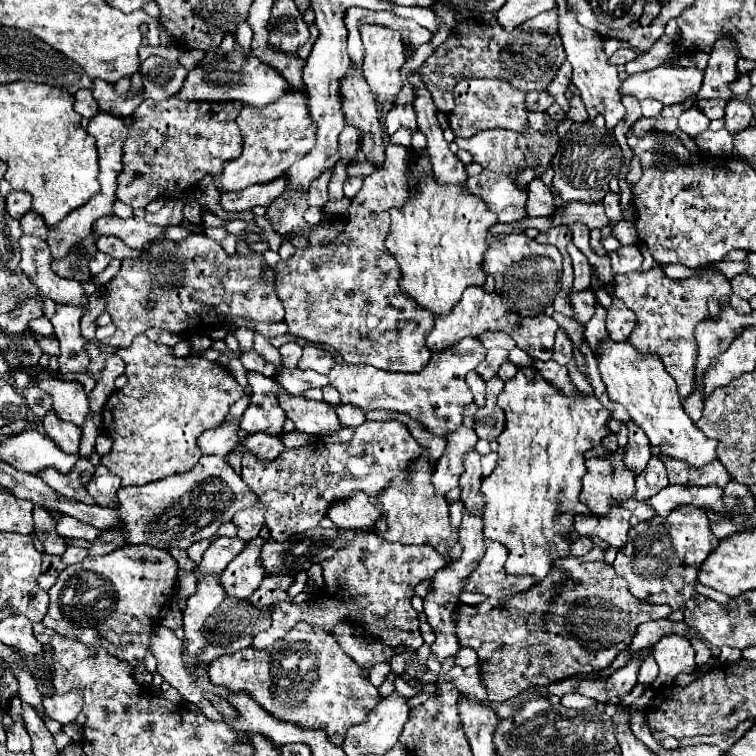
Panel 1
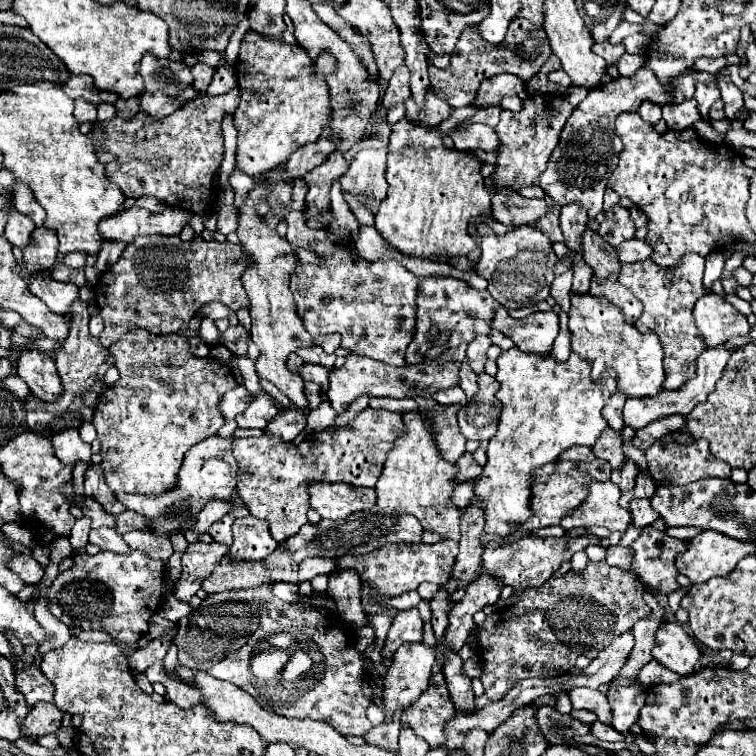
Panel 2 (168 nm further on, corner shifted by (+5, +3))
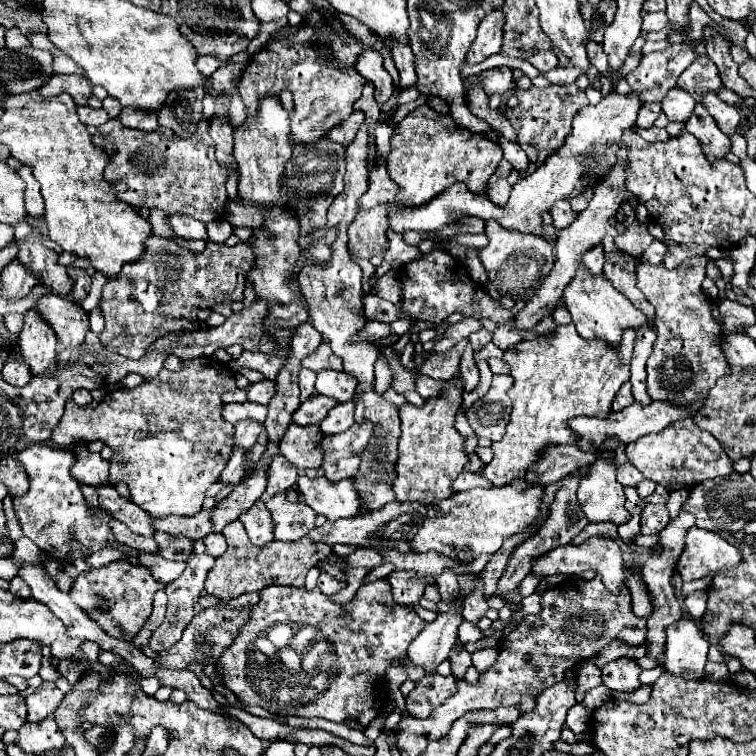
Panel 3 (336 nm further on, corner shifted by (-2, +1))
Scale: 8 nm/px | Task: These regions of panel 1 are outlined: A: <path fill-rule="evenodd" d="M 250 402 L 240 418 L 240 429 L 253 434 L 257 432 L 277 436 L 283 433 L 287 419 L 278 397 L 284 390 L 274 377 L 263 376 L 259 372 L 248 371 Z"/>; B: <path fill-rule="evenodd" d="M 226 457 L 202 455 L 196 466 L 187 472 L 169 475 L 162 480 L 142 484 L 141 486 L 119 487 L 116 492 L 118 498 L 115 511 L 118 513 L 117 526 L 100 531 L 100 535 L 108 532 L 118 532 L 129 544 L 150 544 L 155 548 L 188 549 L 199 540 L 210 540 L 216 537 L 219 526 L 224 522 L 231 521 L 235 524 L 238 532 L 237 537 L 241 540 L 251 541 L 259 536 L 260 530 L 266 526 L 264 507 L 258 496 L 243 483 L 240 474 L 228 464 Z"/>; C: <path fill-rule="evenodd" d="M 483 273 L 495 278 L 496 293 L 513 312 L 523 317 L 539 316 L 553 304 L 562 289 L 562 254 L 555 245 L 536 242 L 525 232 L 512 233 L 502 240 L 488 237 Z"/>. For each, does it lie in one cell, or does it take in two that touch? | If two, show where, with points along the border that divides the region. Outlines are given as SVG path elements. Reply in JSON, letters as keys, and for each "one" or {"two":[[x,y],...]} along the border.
{"A":"one","B":{"two":[[258,500],[249,508],[237,511],[231,520]]},"C":"one"}

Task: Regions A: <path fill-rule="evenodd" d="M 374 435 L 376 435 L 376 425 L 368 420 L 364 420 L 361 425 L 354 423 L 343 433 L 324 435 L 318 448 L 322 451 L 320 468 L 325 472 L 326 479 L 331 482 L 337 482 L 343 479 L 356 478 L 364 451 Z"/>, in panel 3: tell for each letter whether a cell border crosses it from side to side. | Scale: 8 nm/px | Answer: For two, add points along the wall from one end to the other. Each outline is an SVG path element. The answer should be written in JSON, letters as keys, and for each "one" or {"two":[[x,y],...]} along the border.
{"A":"one"}

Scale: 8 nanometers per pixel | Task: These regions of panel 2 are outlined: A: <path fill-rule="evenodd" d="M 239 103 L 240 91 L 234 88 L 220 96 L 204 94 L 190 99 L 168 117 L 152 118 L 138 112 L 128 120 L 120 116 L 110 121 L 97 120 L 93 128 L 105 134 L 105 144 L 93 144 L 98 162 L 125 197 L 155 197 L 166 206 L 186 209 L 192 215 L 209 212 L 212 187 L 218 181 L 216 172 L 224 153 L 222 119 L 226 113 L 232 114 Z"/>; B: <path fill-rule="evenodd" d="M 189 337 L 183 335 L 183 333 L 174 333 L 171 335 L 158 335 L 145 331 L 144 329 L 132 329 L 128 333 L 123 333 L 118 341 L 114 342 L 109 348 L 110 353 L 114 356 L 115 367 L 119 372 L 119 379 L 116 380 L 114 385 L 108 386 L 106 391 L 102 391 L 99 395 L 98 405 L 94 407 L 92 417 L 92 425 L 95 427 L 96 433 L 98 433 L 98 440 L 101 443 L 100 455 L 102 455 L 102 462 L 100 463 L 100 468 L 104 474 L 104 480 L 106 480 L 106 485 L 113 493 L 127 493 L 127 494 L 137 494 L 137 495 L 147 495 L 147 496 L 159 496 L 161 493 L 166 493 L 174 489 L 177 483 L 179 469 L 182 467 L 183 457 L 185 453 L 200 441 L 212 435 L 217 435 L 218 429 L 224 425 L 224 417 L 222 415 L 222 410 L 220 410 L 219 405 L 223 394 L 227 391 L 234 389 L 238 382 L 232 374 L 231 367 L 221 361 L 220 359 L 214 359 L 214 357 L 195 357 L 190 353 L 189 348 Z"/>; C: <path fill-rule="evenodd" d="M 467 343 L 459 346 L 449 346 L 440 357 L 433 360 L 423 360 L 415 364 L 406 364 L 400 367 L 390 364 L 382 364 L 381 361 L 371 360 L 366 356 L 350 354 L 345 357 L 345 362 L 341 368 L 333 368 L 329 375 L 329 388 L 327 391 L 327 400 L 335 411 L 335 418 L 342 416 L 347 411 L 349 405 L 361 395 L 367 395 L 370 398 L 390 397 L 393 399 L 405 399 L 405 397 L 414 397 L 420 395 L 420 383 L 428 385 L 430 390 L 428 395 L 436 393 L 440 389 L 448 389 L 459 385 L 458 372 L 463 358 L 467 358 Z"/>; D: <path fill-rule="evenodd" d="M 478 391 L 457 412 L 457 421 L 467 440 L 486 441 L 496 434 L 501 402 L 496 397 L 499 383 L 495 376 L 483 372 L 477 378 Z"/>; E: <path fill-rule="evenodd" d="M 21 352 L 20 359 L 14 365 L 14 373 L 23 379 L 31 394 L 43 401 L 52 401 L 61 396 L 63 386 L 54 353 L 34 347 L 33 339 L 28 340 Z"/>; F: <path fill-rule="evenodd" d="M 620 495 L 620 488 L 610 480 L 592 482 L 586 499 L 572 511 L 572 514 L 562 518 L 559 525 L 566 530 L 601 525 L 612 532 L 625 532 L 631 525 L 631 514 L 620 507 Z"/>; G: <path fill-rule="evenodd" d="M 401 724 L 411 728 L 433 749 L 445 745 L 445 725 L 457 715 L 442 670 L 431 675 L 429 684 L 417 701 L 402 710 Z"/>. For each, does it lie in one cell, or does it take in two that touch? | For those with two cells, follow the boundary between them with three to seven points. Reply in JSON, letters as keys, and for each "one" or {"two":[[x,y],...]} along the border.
{"A":"one","B":"one","C":"one","D":"one","E":"one","F":"one","G":"one"}

